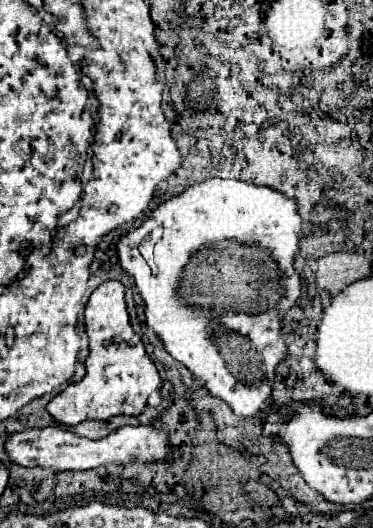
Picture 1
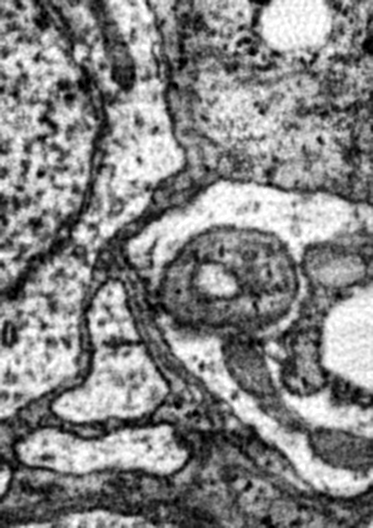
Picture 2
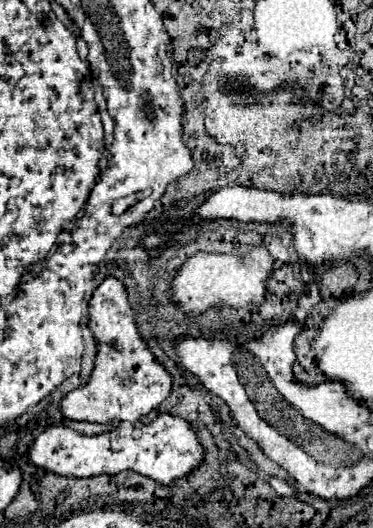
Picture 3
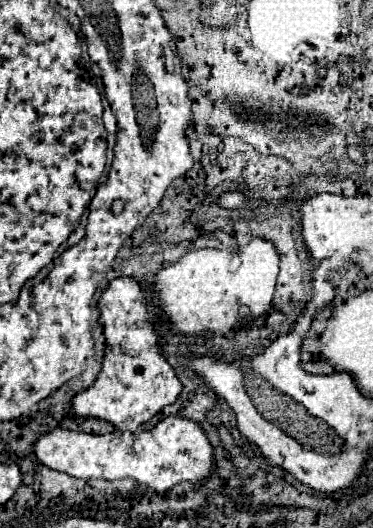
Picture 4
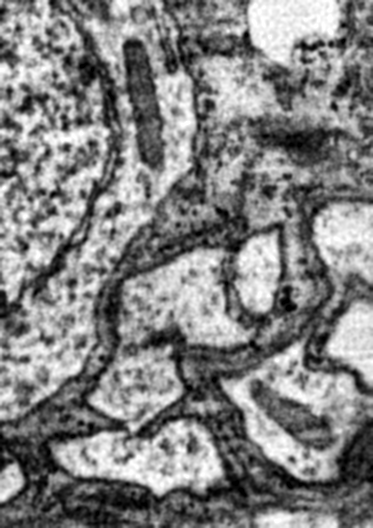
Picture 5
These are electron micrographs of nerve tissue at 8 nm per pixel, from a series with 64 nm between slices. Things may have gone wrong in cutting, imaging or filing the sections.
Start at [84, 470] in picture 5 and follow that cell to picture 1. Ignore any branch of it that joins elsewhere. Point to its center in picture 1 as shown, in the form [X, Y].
[52, 447]

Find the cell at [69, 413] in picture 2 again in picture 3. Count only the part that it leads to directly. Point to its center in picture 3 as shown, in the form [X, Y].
[127, 383]

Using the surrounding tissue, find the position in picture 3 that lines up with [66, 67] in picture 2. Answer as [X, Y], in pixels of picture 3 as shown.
[66, 66]

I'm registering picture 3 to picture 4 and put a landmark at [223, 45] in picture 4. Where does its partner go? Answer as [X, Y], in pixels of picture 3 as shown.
[225, 42]

